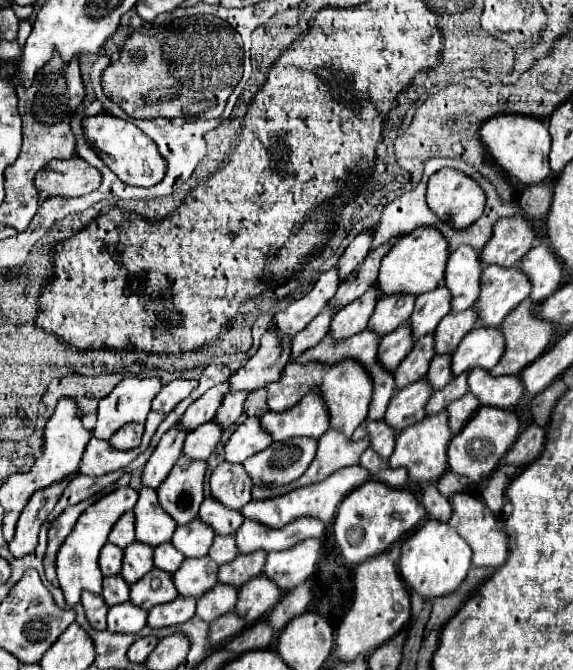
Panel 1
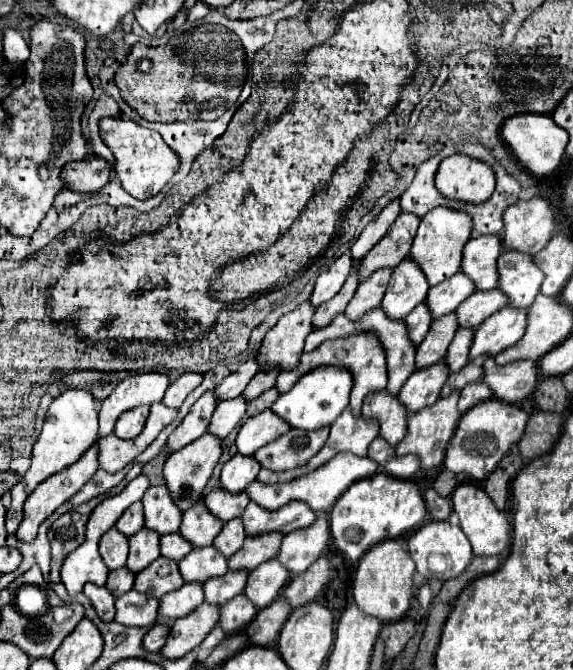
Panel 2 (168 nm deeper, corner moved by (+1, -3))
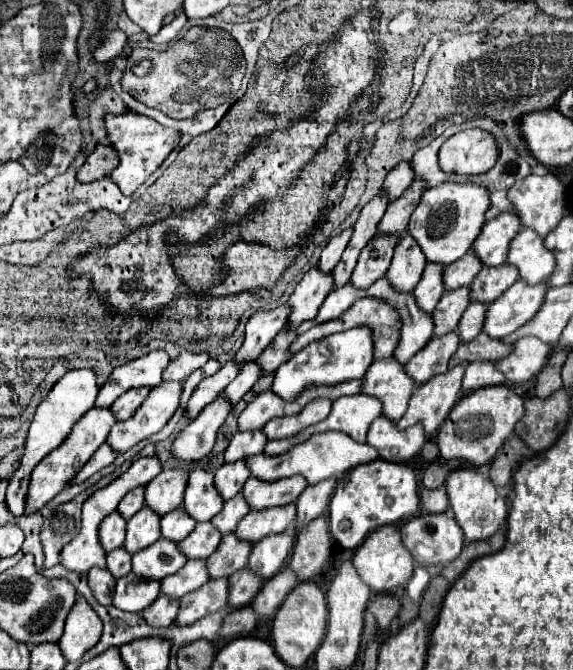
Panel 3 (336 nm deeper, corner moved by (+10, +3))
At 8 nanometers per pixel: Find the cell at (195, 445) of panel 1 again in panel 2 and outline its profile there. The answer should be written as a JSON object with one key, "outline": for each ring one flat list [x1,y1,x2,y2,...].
{"outline":[[233,398,233,400,221,402,213,412,207,432,213,434,215,438,223,440,241,422,245,408,247,408,247,402,243,398]]}

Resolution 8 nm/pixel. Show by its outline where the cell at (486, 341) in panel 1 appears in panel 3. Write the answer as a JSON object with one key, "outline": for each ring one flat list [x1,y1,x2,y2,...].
{"outline":[[524,280,514,282,506,290,506,294,502,294,496,302,488,306,484,332,492,338,504,338,512,334,516,328,524,326,528,320,536,316,536,312,544,304,546,292,546,282,538,282,534,286,526,284]]}

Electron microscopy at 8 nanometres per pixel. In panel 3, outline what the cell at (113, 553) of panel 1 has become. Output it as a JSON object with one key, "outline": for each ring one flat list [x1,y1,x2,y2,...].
{"outline":[[112,512,104,518,100,526,100,542,106,552,112,552,114,548,122,546,126,538,126,520,120,516,120,512]]}

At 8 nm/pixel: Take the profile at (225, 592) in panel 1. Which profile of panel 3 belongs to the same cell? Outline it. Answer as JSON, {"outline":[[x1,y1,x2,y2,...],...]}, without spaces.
{"outline":[[234,532,224,534,222,542,218,544,216,552,208,558,208,572,210,578,226,578,248,564,248,556,252,552,252,542,240,540]]}

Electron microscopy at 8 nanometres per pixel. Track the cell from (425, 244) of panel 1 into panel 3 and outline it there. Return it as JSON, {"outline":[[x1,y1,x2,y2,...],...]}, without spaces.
{"outline":[[442,182,440,186,428,188,422,194,422,200,410,218,408,232,416,238,420,248,424,248,424,254,430,262,452,264,472,248,472,242,486,224,488,208,490,194,486,186,474,182]]}

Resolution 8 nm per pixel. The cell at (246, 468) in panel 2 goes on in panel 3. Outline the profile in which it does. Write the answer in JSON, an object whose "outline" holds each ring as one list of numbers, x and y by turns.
{"outline":[[262,428,254,430,254,432,252,430,244,430,244,432,238,430,230,440,230,446,226,450,224,460,226,462,236,462,240,458,248,458,252,454,258,454,258,452,264,450,266,442,268,442,268,438,266,438]]}

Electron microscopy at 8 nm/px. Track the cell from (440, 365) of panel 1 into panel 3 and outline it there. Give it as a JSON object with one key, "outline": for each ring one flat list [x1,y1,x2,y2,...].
{"outline":[[472,302,468,306,468,310,462,314,462,320,458,324,458,334,460,334,462,342,470,342,472,338,476,338,482,332,486,310,488,310,488,306,482,302]]}

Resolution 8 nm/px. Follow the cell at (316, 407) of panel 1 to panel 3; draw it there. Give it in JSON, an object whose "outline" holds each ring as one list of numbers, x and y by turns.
{"outline":[[366,326,350,328,338,334,330,334,322,340,310,342,306,348,296,352,288,362,276,370,272,392,284,400,296,398,308,386,334,386,344,380,362,378,374,358,374,340,372,332]]}

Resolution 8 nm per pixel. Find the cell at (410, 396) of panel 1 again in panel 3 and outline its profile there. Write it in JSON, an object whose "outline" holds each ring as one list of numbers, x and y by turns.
{"outline":[[450,332,444,336,432,338,408,364,406,372,416,380,416,384,424,384,434,374,442,374,448,370,448,362,460,344,458,332]]}

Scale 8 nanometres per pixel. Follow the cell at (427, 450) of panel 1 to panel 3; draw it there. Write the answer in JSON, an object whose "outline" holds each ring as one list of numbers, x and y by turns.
{"outline":[[466,362,450,368,444,374,436,374,428,382,414,388,414,394,408,402,406,414,400,418,398,426,408,428,410,424,420,422,430,436,436,428,446,420,448,412,460,398,462,376,466,370]]}

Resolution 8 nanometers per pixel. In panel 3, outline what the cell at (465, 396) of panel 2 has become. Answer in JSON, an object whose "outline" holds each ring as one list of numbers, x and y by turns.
{"outline":[[472,362,466,368,464,380,462,380,462,390,470,392,470,390,478,390,478,388,486,388,486,386,496,386,496,384,504,384,504,374,494,366,494,362]]}

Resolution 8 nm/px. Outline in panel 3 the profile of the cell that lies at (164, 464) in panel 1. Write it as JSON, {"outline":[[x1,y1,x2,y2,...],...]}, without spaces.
{"outline":[[228,360,216,374,204,378,204,380,196,386,196,390,194,390,194,394,192,394,190,402,188,402,188,410,186,410,188,416,190,416,190,418,196,418,196,414,198,414,208,402,212,402,212,398,216,398,216,396,228,386,228,382,232,382,232,378,236,378,238,372,240,372,240,366,234,364,234,360]]}

